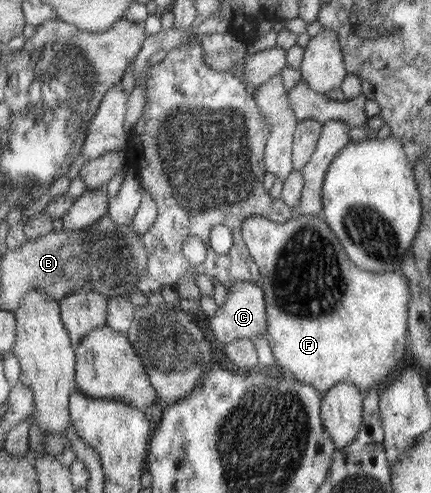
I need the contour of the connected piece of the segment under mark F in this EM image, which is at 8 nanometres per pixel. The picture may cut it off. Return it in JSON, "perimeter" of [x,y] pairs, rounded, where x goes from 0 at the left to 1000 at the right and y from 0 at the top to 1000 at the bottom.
{"perimeter":[[[689,436],[666,452],[636,452],[613,440],[585,440],[564,454],[561,481],[573,493],[573,501],[601,538],[610,560],[610,584],[619,598],[619,633],[624,651],[622,696],[638,724],[638,740],[645,748],[668,748],[696,775],[710,775],[756,797],[770,785],[787,777],[826,779],[838,791],[858,791],[863,785],[886,783],[896,773],[910,773],[905,761],[928,753],[928,740],[937,732],[942,708],[949,702],[949,651],[947,651],[947,615],[954,613],[956,592],[954,574],[947,562],[940,562],[930,550],[900,554],[868,554],[863,550],[840,550],[821,529],[807,525],[789,485],[780,473],[766,465],[747,440],[729,436]]]}

